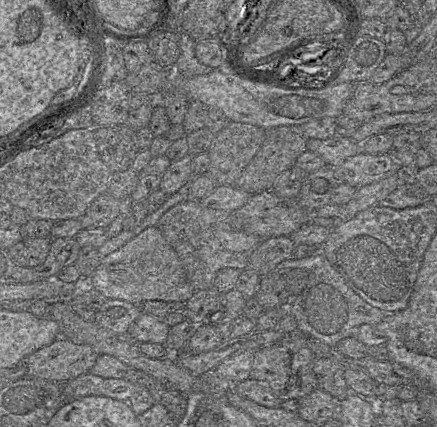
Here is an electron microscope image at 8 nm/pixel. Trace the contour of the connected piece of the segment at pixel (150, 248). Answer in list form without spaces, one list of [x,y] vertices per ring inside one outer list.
[[[157,226],[147,227],[121,248],[101,258],[97,269],[83,283],[106,299],[119,299],[137,305],[155,300],[186,302],[195,292],[176,251]]]

